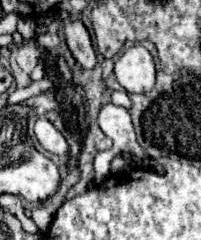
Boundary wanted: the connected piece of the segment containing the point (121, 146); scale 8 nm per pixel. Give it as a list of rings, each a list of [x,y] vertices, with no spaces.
[[[106,103],[100,109],[98,115],[98,125],[104,131],[104,135],[108,135],[114,141],[112,151],[114,153],[130,153],[138,159],[144,159],[144,151],[136,141],[136,133],[130,121],[130,113],[124,107]]]

